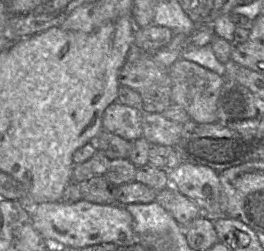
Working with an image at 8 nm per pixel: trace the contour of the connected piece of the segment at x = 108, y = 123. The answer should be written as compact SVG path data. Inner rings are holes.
M115 101L103 113L103 130L133 142L143 137L142 114L139 108Z

